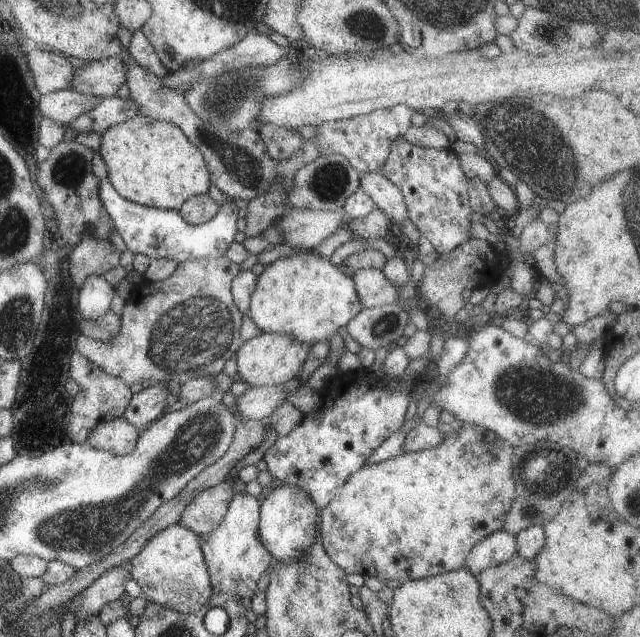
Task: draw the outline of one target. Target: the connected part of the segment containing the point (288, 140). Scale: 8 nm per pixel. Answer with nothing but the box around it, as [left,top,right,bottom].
[257,123,304,161]

